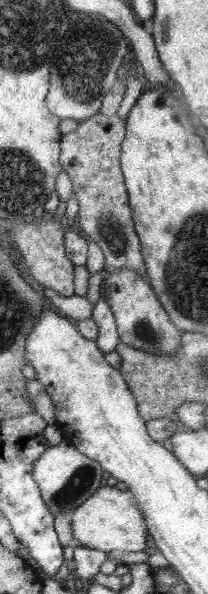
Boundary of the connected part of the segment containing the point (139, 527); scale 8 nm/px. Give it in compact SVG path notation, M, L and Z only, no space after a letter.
M103 483L95 494L69 515L74 543L84 548L110 553L111 550L141 552L145 548L145 520L135 506L135 497L127 490L121 491Z

